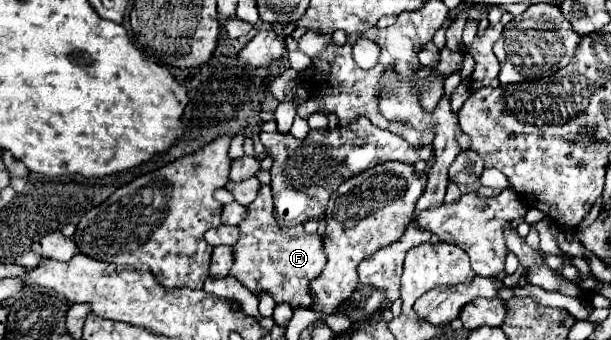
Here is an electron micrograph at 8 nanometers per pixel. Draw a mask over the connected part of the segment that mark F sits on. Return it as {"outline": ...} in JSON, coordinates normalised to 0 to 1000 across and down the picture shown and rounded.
{"outline":[[[442,544],[426,550],[426,574],[403,609],[406,632],[393,650],[393,703],[383,721],[383,779],[376,809],[390,821],[412,862],[439,862],[452,891],[475,891],[478,903],[507,903],[504,826],[511,826],[534,779],[527,697],[507,691],[494,662],[452,668],[445,632]]]}

